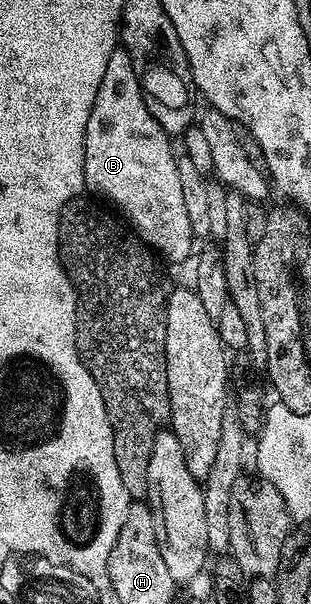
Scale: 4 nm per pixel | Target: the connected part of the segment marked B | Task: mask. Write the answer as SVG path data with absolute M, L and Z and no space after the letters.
M116 48L113 56L109 56L109 64L105 64L105 76L101 76L101 88L97 88L91 100L89 124L85 128L83 180L88 191L96 190L100 194L98 195L100 199L108 198L112 202L110 205L126 219L130 229L138 234L140 240L146 242L158 257L160 254L171 262L183 262L187 257L192 257L193 235L189 228L189 212L185 212L181 176L177 176L179 158L177 150L175 154L174 148L171 147L171 142L173 142L172 135L163 131L161 124L157 124L157 120L145 104L131 58L126 50Z

